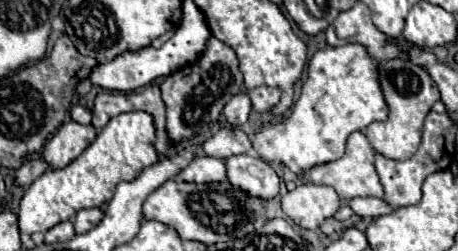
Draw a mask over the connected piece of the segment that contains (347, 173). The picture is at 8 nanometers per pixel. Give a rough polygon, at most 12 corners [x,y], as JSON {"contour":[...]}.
{"contour":[[361,132],[339,160],[305,172],[343,200],[383,198],[375,150]]}

